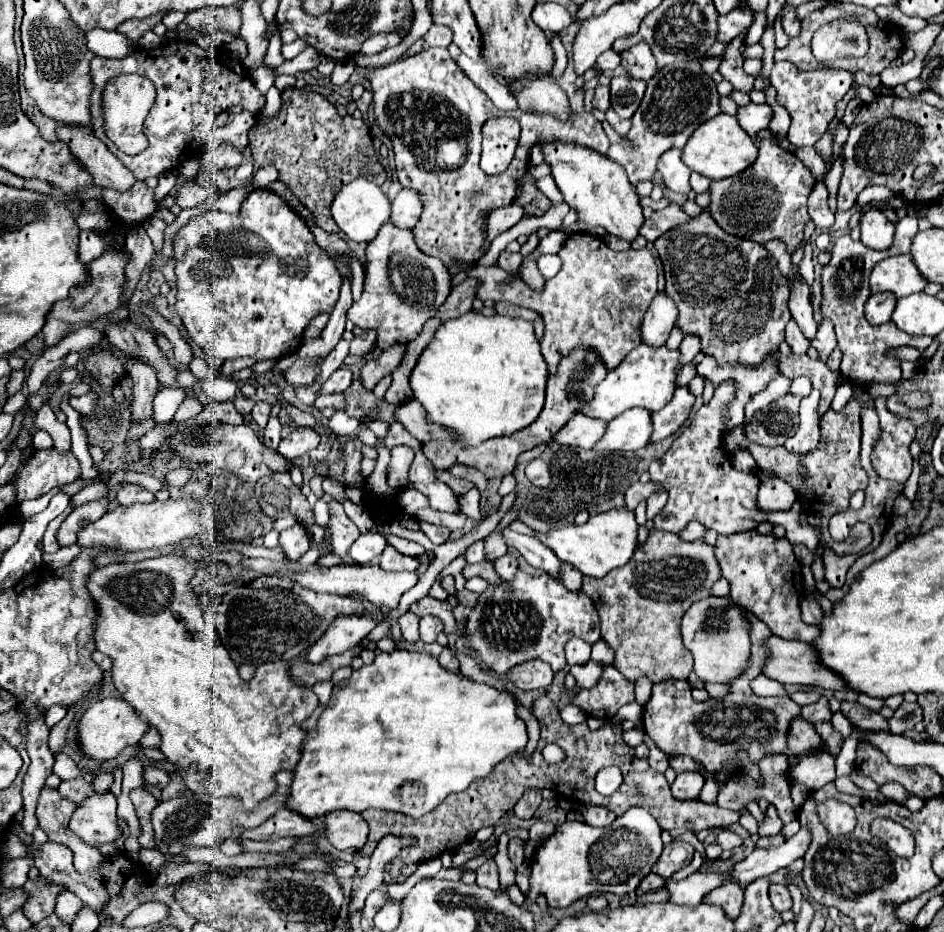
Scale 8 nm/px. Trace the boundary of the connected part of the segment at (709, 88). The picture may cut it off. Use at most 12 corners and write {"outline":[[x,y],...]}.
{"outline":[[699,62],[667,64],[647,82],[629,144],[607,158],[633,186],[683,148],[721,108]]}

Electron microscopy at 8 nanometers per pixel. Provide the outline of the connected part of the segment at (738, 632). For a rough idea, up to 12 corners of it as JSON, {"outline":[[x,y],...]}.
{"outline":[[709,596],[681,618],[701,680],[729,684],[749,662],[739,606]]}

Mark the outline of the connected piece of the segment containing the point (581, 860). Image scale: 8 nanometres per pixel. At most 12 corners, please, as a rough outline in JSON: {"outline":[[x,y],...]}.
{"outline":[[631,808],[609,828],[565,822],[533,856],[525,898],[565,908],[629,894],[663,850]]}

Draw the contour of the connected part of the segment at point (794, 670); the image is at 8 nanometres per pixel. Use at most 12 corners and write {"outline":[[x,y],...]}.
{"outline":[[769,636],[761,674],[785,684],[849,690],[807,642]]}

